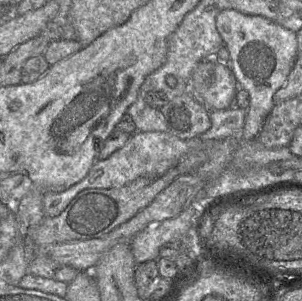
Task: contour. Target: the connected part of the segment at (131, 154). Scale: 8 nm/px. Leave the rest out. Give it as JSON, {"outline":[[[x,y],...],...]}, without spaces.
{"outline":[[[165,131],[136,132],[121,149],[105,160],[96,160],[86,177],[62,192],[45,192],[44,215],[55,217],[61,214],[70,202],[83,190],[90,188],[110,189],[124,186],[140,177],[159,176],[176,165],[190,149],[188,140]]]}

